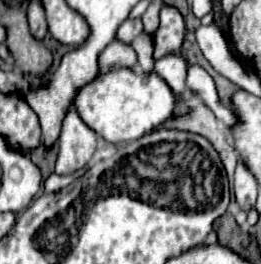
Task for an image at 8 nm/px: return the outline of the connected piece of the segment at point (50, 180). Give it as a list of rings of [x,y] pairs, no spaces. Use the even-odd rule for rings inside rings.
[[[85,169],[83,171],[77,171],[77,173],[73,173],[73,175],[49,175],[47,179],[45,179],[45,191],[47,193],[57,193],[57,191],[61,191],[65,185],[69,185],[69,183],[73,183],[81,173],[85,173]]]

